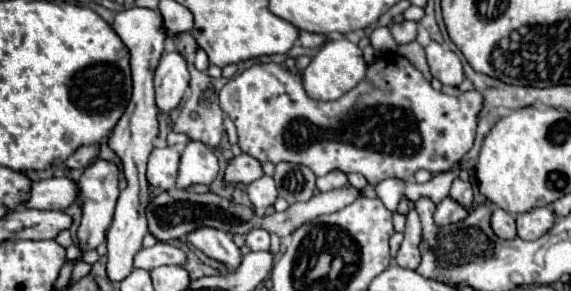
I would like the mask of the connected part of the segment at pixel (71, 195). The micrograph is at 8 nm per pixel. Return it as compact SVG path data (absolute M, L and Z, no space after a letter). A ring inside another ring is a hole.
M69 178L35 180L31 182L29 200L25 202L25 206L37 210L65 210L69 204L75 202L75 194L77 184Z

